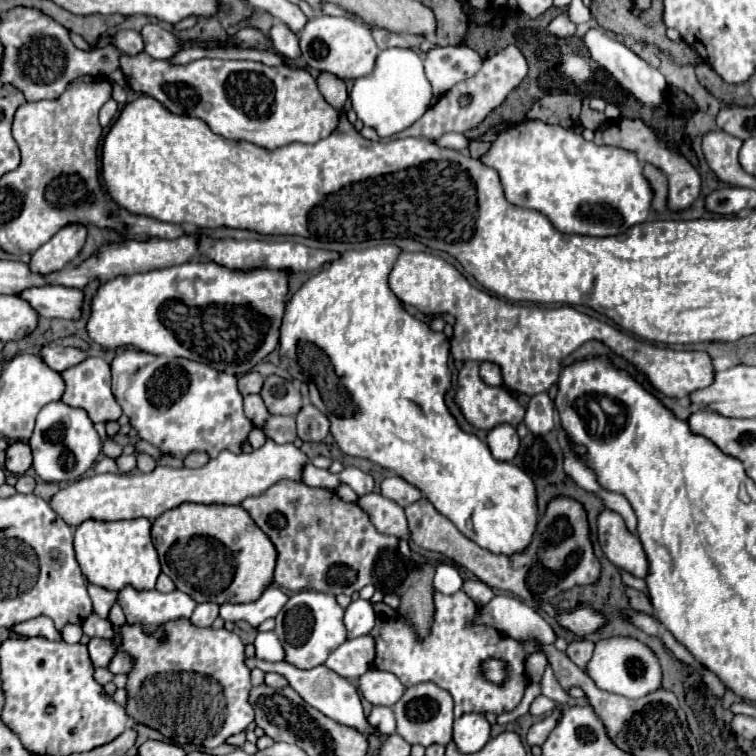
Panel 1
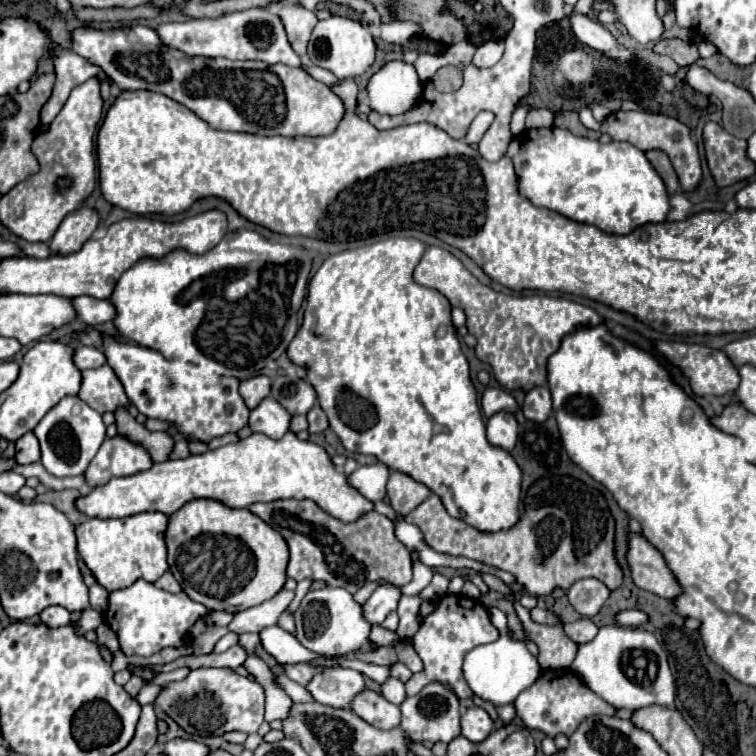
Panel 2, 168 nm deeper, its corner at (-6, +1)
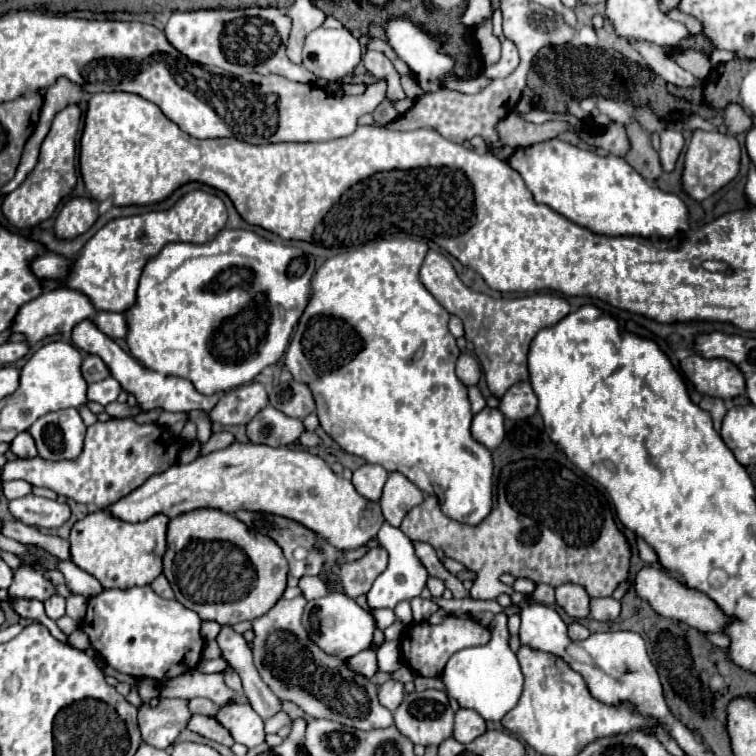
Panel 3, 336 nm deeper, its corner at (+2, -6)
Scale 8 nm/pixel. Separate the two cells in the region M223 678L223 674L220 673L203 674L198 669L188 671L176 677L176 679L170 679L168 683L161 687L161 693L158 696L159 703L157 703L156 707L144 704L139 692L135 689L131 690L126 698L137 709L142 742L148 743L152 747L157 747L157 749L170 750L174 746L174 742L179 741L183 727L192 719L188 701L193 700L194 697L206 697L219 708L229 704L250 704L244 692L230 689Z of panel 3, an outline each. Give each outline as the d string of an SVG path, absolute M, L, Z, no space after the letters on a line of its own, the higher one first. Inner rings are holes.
M198 669L170 679L161 687L161 693L170 698L193 700L197 697L210 699L217 707L229 704L250 704L244 692L230 689L220 673L203 674Z
M135 689L126 698L137 709L142 742L157 749L170 750L174 742L179 741L183 727L192 719L187 699L170 698L160 693L159 703L156 707L151 707L144 704Z

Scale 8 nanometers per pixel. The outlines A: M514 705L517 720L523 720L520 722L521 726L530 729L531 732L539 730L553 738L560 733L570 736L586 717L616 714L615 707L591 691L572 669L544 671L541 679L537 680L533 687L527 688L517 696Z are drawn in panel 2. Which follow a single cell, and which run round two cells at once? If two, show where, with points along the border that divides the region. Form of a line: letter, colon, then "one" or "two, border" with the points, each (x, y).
A: one

